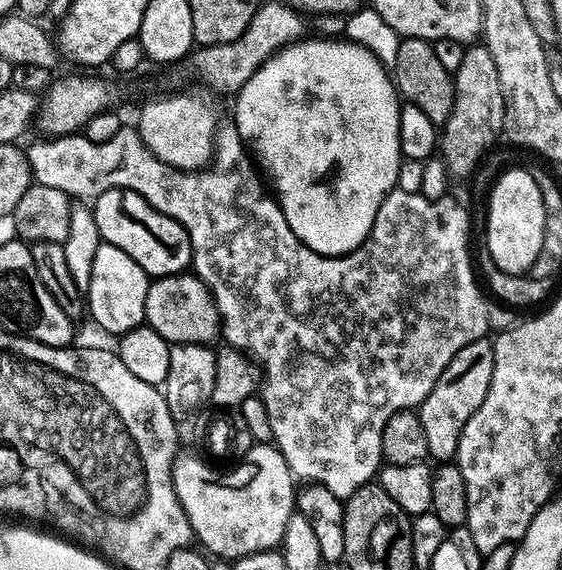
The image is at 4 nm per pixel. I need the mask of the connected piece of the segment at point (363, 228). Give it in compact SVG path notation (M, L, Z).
M298 39L291 44L286 44L278 52L271 55L267 61L255 71L236 96L234 101L234 114L232 120L238 126L242 140L246 142L247 150L252 154L257 168L267 178L274 177L274 189L278 206L282 208L284 219L288 219L288 227L312 251L325 257L342 257L358 249L365 243L366 237L372 231L372 223L376 219L376 211L380 211L380 203L391 193L398 184L398 169L404 160L400 151L400 94L388 72L387 66L372 55L364 47L349 39L342 41L304 41Z

